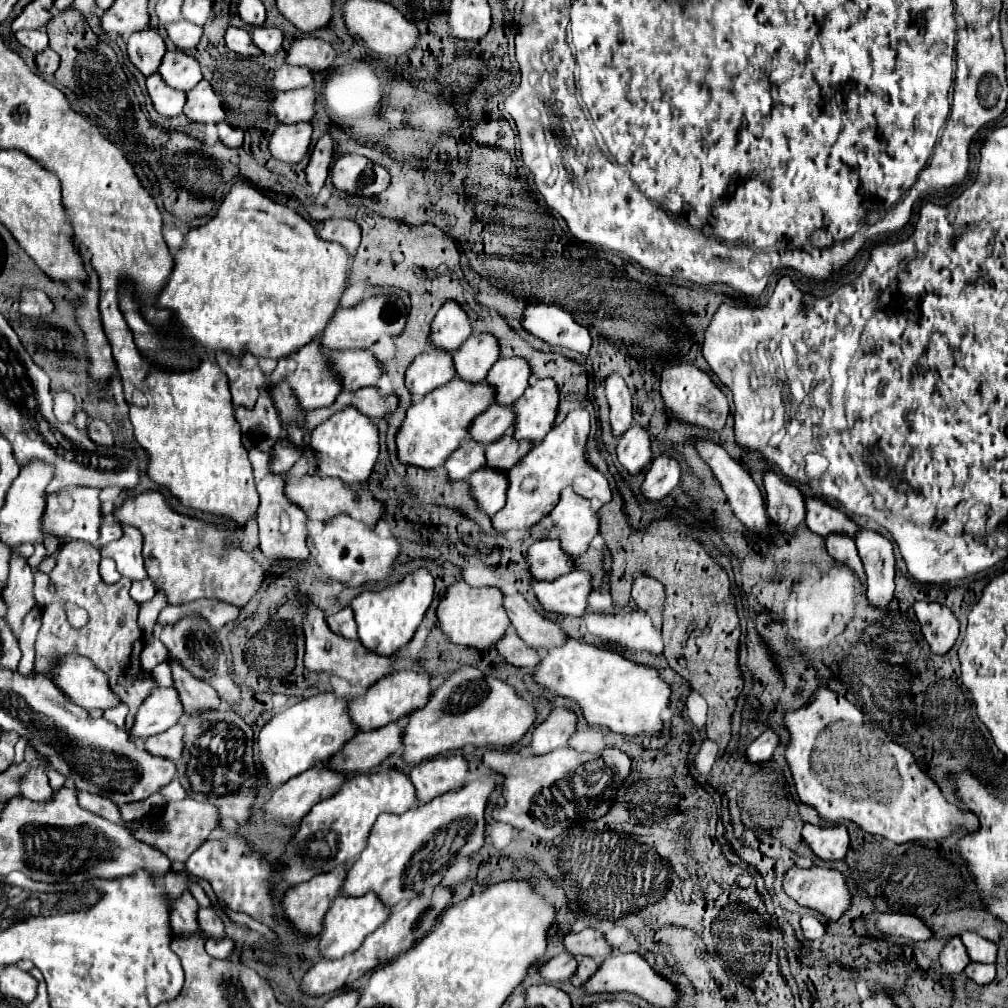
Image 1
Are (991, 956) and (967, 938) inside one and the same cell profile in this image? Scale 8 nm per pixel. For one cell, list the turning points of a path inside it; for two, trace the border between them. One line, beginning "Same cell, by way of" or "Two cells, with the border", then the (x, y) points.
Same cell, by way of (980, 949)

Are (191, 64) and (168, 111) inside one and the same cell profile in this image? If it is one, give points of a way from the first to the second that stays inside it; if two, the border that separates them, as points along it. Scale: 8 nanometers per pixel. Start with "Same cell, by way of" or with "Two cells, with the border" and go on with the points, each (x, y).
Two cells, with the border (157, 72), (163, 78), (164, 84), (169, 85), (169, 87), (172, 87), (173, 89), (178, 89), (179, 91), (187, 92)

